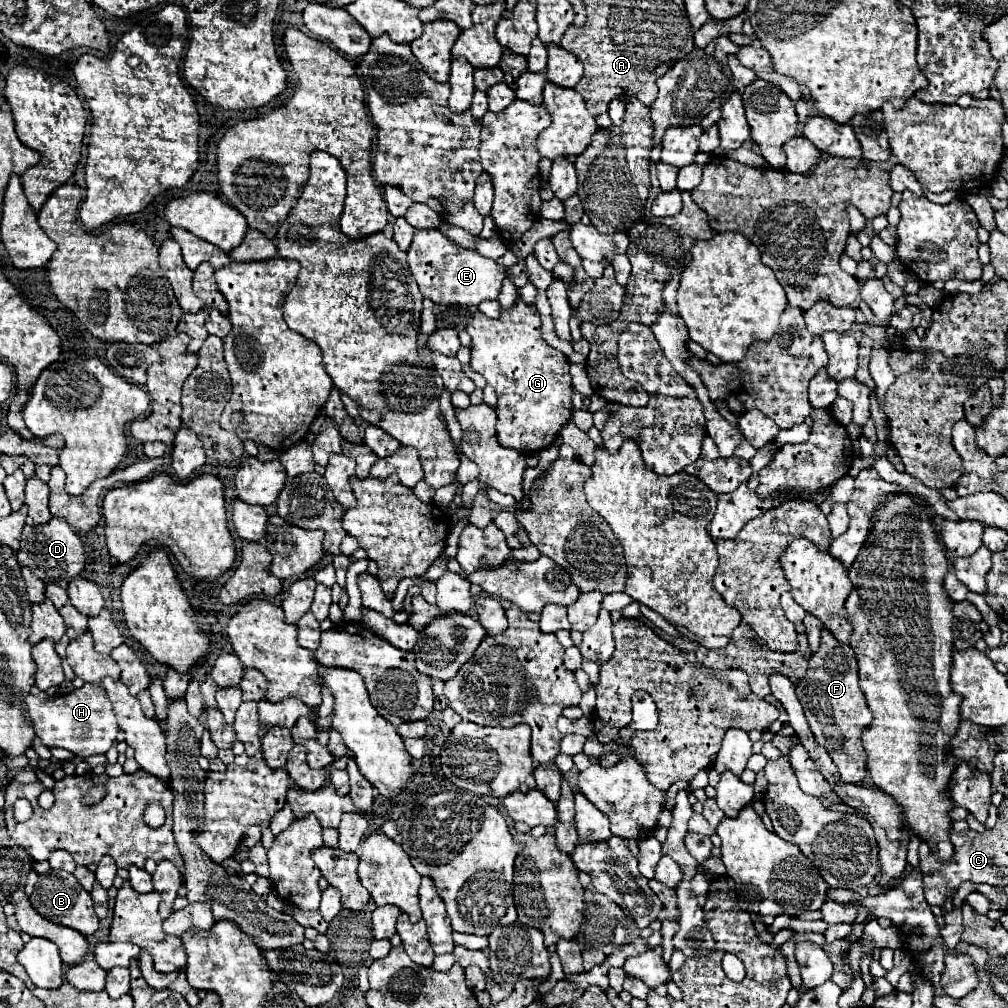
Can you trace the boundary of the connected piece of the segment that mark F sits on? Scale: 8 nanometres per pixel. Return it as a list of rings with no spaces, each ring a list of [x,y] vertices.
[[[824,628],[818,654],[810,658],[810,668],[806,672],[806,678],[796,688],[796,694],[804,706],[804,716],[814,732],[816,742],[830,752],[830,758],[840,770],[840,778],[852,784],[864,782],[868,768],[866,752],[862,746],[862,730],[870,726],[872,712],[858,686],[858,664],[854,650],[836,642],[830,630]]]

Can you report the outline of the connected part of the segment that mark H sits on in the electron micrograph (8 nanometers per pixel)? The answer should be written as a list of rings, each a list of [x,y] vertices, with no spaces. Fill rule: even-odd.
[[[86,682],[82,688],[72,690],[70,694],[40,700],[32,694],[26,696],[26,712],[32,720],[36,736],[48,746],[64,746],[78,758],[88,758],[96,754],[106,754],[110,746],[116,742],[118,734],[118,722],[112,712],[112,704],[104,692],[104,688],[98,682]]]

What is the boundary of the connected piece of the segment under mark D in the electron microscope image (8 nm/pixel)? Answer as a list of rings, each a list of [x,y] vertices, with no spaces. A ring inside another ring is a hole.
[[[50,518],[50,522],[38,524],[38,526],[24,526],[22,542],[16,558],[22,566],[28,566],[30,570],[34,570],[34,574],[44,584],[58,584],[62,588],[66,588],[68,582],[84,570],[82,542],[74,534],[74,528],[70,528],[70,524],[62,518]]]

